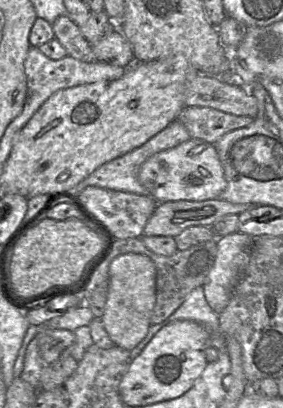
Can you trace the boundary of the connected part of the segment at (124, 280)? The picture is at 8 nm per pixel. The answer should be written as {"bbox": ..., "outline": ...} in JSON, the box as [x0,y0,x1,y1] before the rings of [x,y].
{"bbox":[101,254,156,351],"outline":[[[142,254],[117,256],[109,267],[107,302],[101,321],[115,346],[131,351],[146,336],[156,302],[156,269],[152,260]]]}

